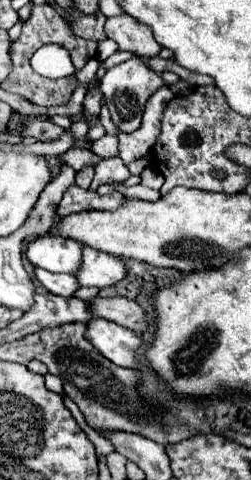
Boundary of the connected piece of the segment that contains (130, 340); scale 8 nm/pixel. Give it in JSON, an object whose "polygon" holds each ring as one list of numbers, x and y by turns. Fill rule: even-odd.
{"polygon":[[92,318,86,322,86,340,102,352,110,362,122,368,138,368,138,352,144,348,144,342,134,332,106,322,102,318]]}

